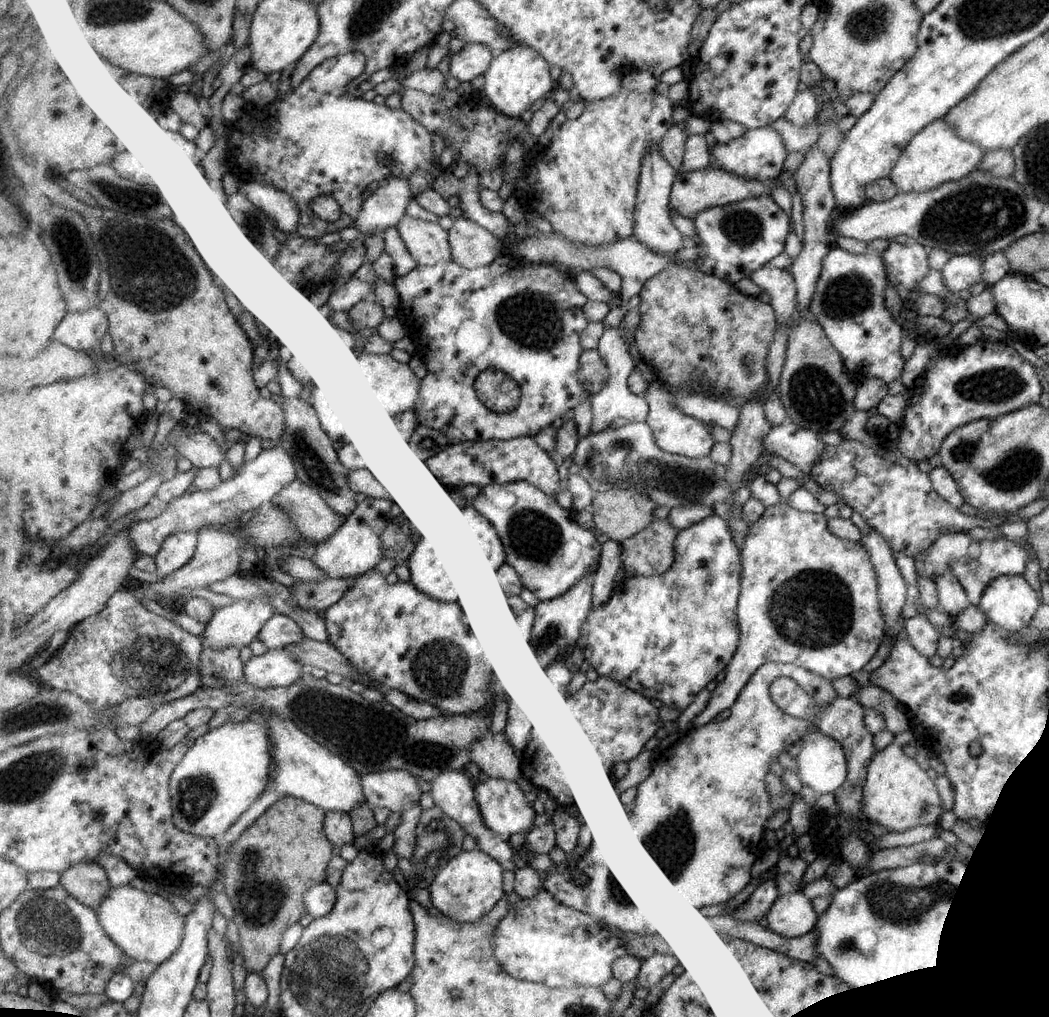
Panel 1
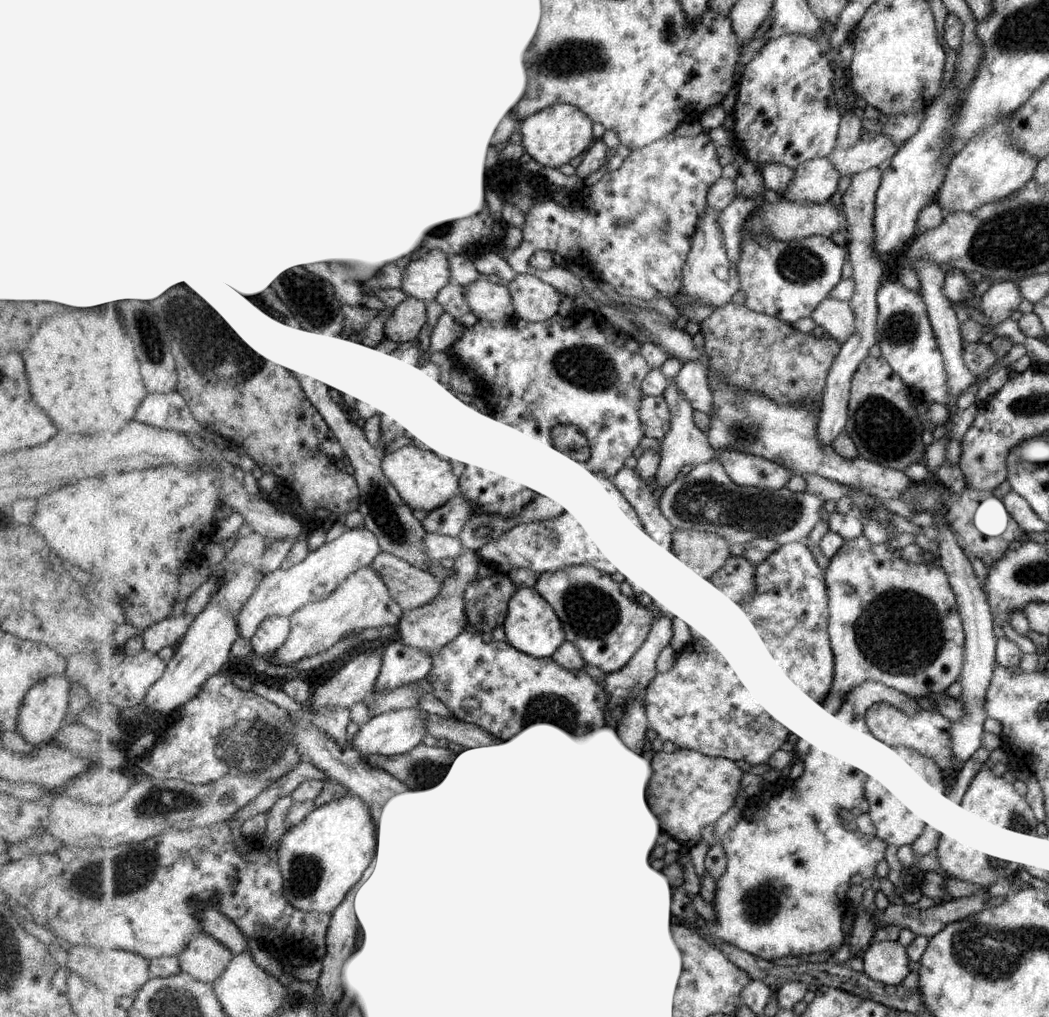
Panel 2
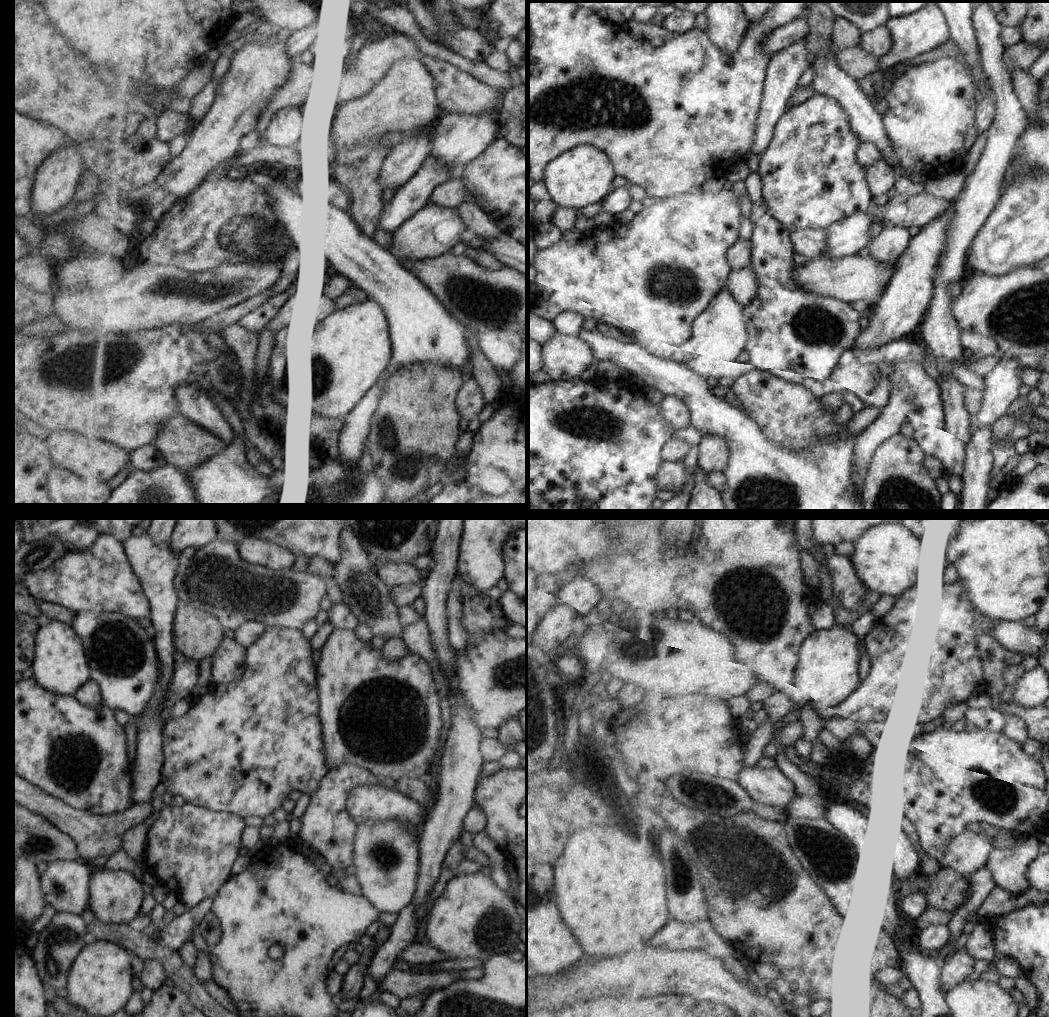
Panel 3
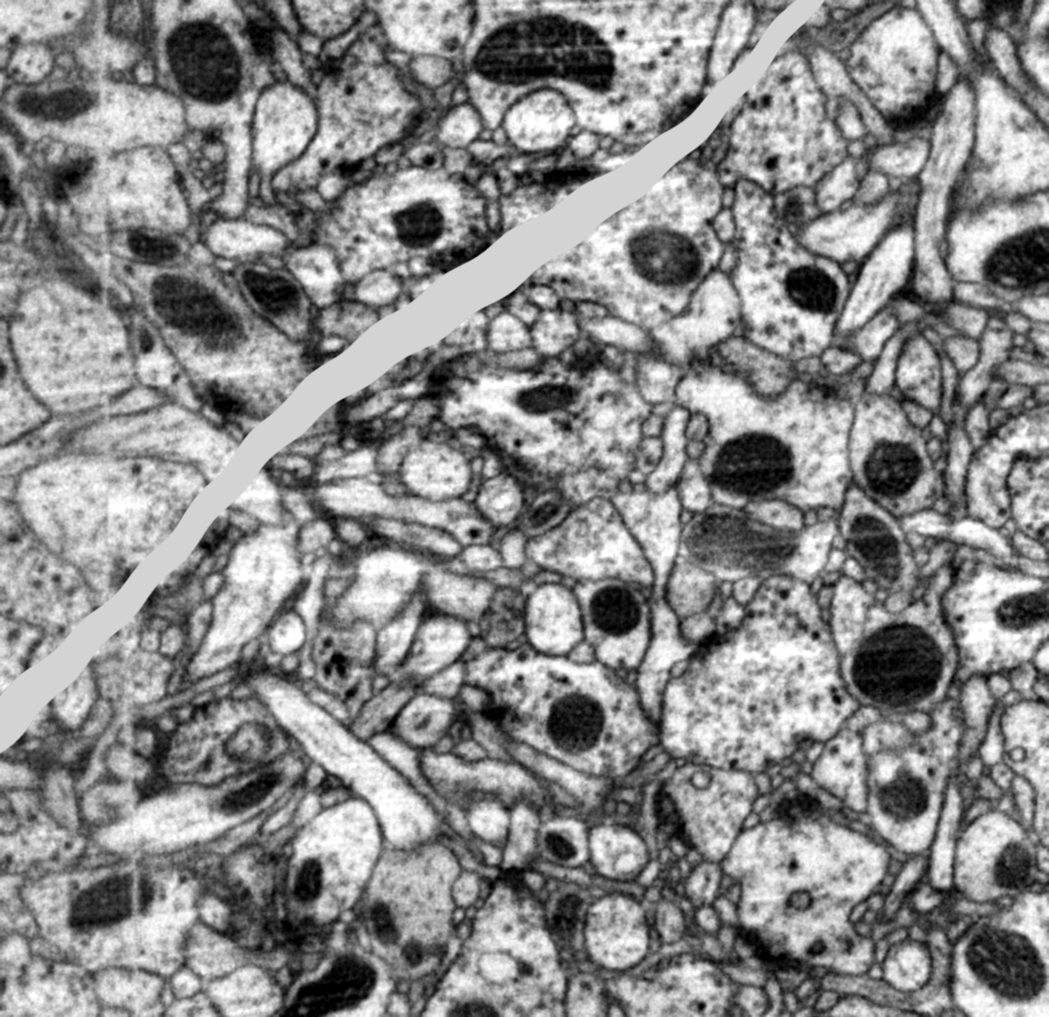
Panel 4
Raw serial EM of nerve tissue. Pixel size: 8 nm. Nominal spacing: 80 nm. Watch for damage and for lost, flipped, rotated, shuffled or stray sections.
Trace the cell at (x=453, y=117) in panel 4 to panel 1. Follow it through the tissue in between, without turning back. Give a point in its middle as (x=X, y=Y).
(x=476, y=59)

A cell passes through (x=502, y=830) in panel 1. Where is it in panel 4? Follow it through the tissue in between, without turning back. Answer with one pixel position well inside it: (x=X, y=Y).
(x=620, y=854)

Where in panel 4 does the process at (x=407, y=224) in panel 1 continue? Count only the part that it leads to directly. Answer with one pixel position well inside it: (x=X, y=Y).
(x=507, y=334)

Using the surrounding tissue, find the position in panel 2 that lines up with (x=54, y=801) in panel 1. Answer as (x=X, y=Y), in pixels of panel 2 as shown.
(x=171, y=887)

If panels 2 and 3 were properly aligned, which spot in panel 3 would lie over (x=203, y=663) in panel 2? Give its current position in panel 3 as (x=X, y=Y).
(x=215, y=152)

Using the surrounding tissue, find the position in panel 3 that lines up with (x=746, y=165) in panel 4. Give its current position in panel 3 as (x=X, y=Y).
(x=766, y=204)

